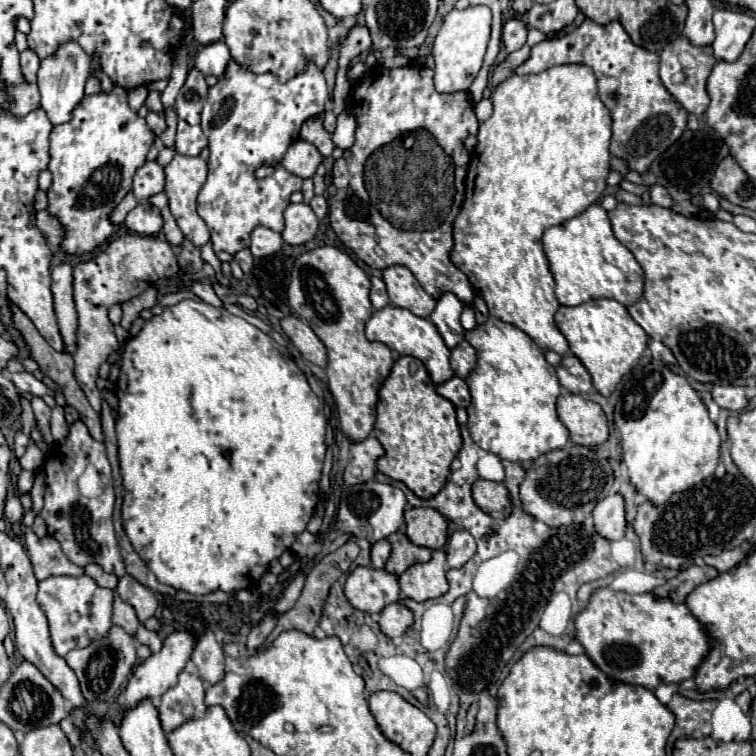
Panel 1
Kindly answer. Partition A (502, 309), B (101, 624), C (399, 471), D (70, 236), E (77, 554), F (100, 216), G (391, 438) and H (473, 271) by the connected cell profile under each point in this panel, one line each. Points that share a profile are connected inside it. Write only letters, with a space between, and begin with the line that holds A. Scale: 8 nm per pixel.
A H
B
C G
D F
E

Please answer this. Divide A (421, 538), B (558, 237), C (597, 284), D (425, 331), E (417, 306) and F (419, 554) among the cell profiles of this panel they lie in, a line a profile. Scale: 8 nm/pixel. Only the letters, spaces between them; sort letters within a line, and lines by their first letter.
A
B C
D
E
F

